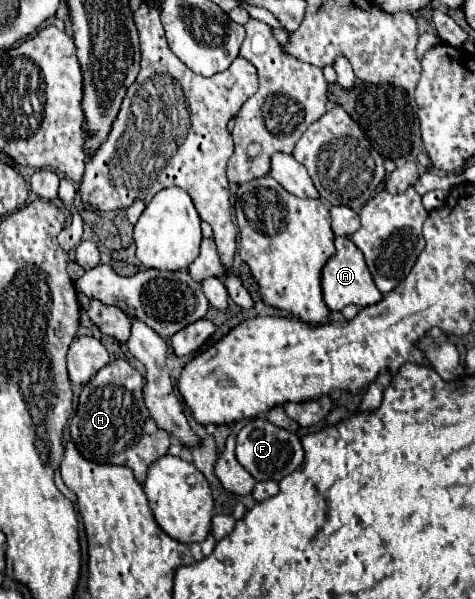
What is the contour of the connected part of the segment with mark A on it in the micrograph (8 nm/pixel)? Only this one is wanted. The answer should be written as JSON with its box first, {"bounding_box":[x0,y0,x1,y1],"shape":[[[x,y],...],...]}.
{"bounding_box":[323,237,383,311],"shape":[[[335,237],[337,253],[327,261],[323,267],[323,299],[331,311],[341,311],[345,305],[353,303],[357,307],[367,307],[383,299],[379,293],[371,271],[365,265],[363,253],[357,249],[357,245],[349,237]]]}

